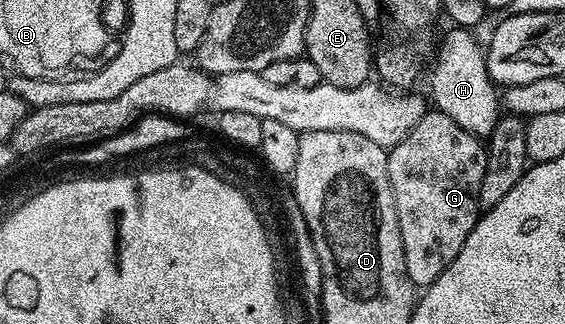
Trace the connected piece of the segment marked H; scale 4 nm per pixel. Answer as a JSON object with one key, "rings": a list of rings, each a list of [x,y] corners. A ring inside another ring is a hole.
{"rings":[[[452,26],[450,30],[444,33],[439,43],[439,52],[435,55],[435,64],[431,67],[430,102],[434,110],[457,121],[461,129],[486,137],[501,117],[501,95],[487,72],[484,44],[479,44],[466,27]]]}

